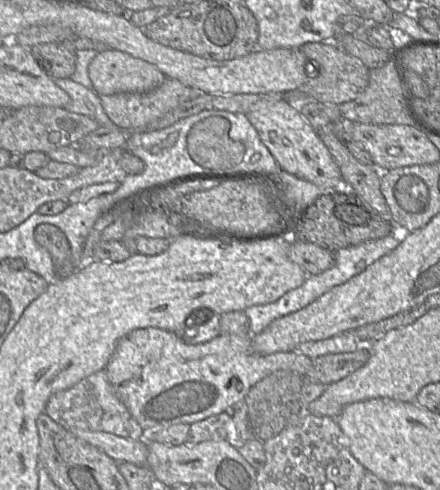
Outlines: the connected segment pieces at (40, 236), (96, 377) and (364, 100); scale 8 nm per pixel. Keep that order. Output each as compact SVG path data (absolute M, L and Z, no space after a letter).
M39 224L35 228L34 239L50 253L59 279L71 276L80 268L74 265L69 241L58 227Z
M105 370L97 371L72 387L53 394L44 411L56 423L67 428L103 431L131 440L145 437L145 430L115 394Z
M393 61L379 68L369 69L369 80L365 90L354 100L338 105L341 116L351 122L365 124L404 124L415 127L404 102L401 80Z

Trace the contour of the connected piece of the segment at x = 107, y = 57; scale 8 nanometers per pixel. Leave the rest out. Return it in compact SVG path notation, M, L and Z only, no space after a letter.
M114 49L98 52L89 64L88 75L99 96L148 92L166 78L155 65Z

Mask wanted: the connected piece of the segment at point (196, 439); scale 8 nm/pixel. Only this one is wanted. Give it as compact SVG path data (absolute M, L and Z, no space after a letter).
M231 410L210 416L190 425L187 444L197 444L209 440L228 440L232 445L239 440L231 416Z

